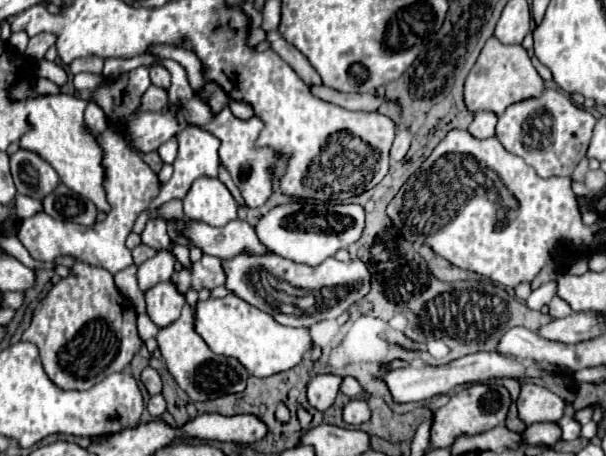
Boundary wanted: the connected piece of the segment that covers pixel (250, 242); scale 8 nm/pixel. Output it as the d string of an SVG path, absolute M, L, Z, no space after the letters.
M179 221L179 233L191 237L191 241L209 255L219 259L229 259L235 253L249 249L253 253L267 253L265 247L259 243L255 229L245 221L231 221L223 227L211 227L205 223L189 223L187 231L183 231L183 223Z

